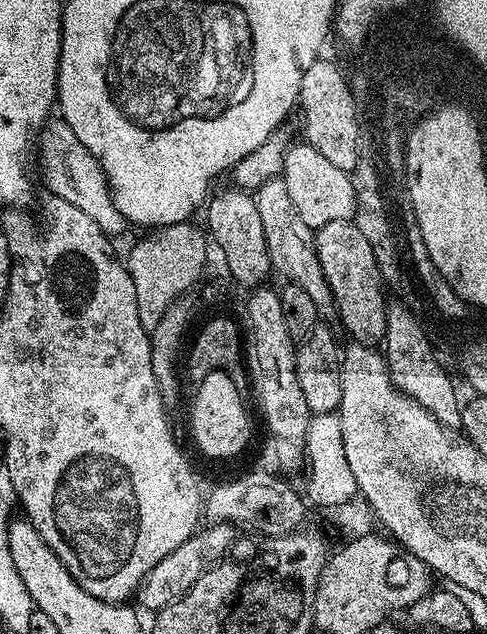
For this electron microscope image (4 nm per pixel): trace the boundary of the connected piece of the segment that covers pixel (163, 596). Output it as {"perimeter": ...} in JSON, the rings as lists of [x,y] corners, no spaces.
{"perimeter":[[[215,522],[207,527],[207,530],[199,529],[188,540],[184,540],[184,544],[176,548],[176,552],[168,552],[168,556],[164,556],[164,560],[160,560],[160,564],[156,564],[152,572],[142,577],[142,585],[136,591],[136,602],[143,611],[146,609],[150,610],[149,612],[157,612],[180,600],[204,572],[210,570],[211,566],[218,565],[229,555],[226,553],[234,546],[235,527],[228,522]]]}

